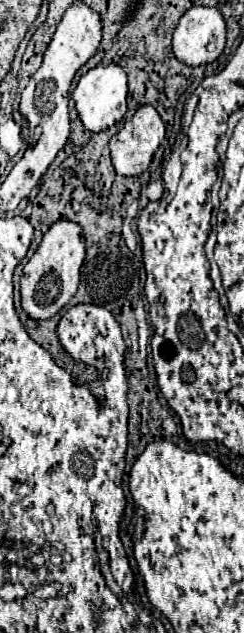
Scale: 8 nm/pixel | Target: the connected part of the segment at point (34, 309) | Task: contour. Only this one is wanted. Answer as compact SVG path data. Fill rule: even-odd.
M67 219L53 223L43 235L43 241L37 247L35 255L23 267L21 305L31 319L49 319L63 305L69 303L69 299L75 295L79 285L83 259L85 259L85 241L81 235L81 227Z

